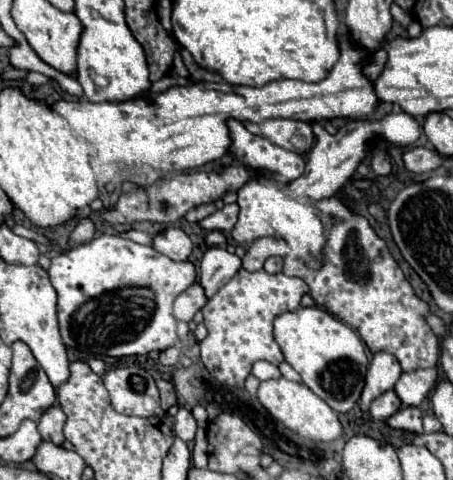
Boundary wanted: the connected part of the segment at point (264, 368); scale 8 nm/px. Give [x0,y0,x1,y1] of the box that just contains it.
[253,361,281,381]

